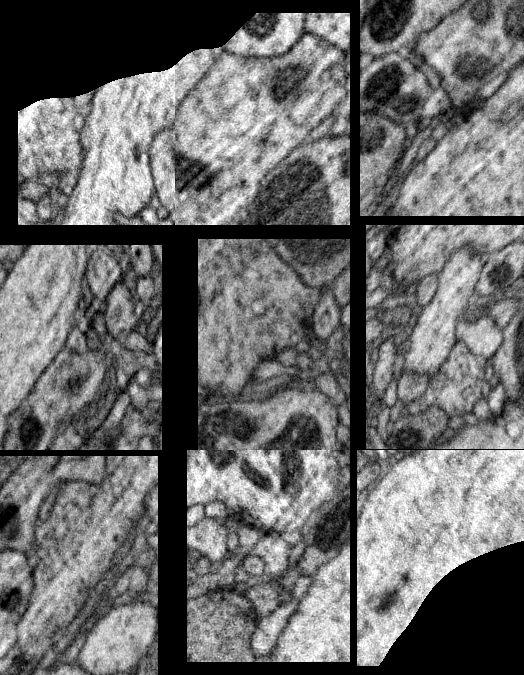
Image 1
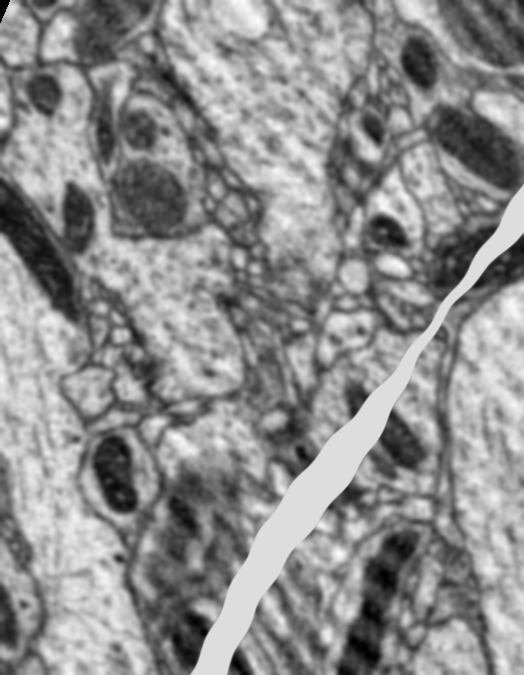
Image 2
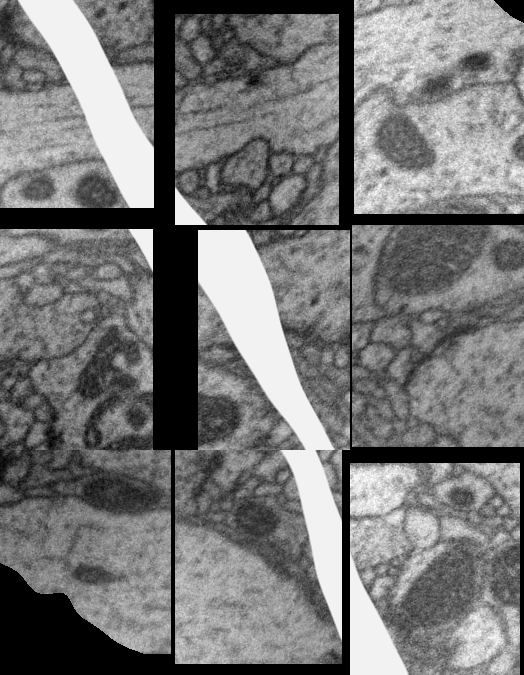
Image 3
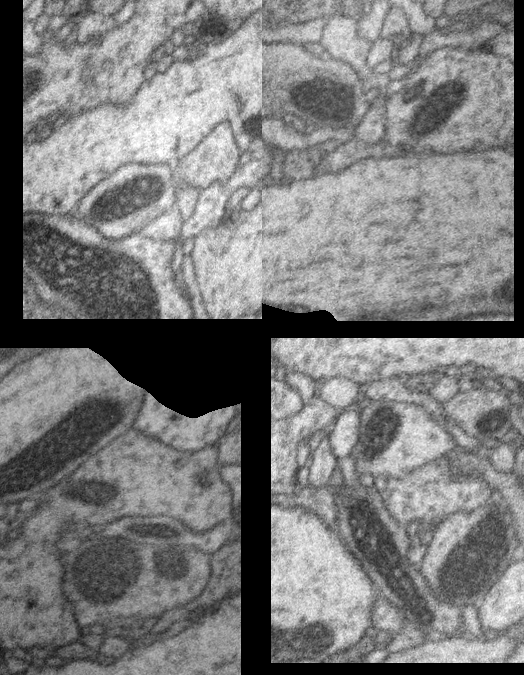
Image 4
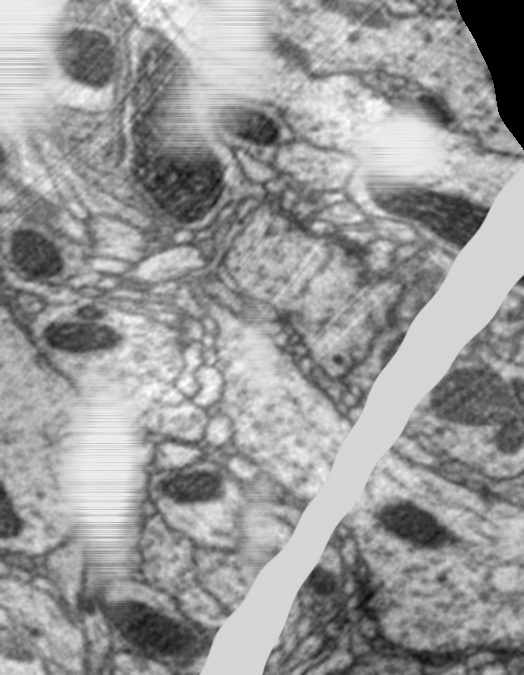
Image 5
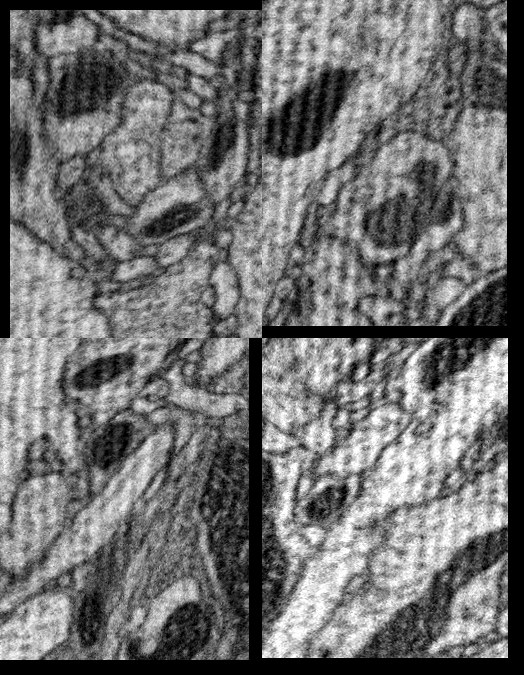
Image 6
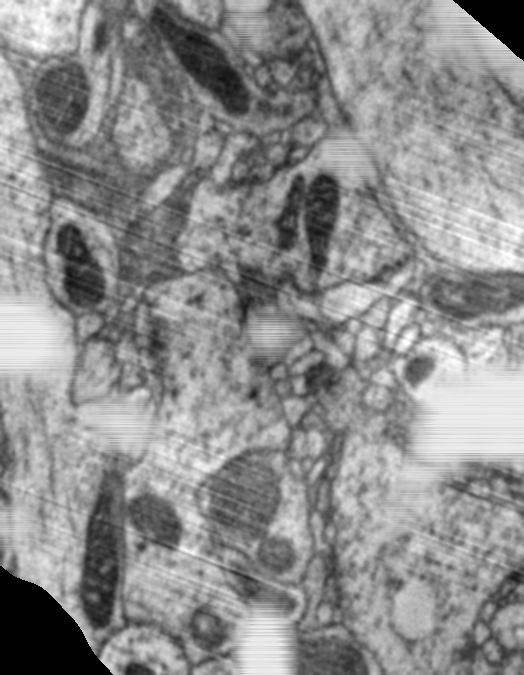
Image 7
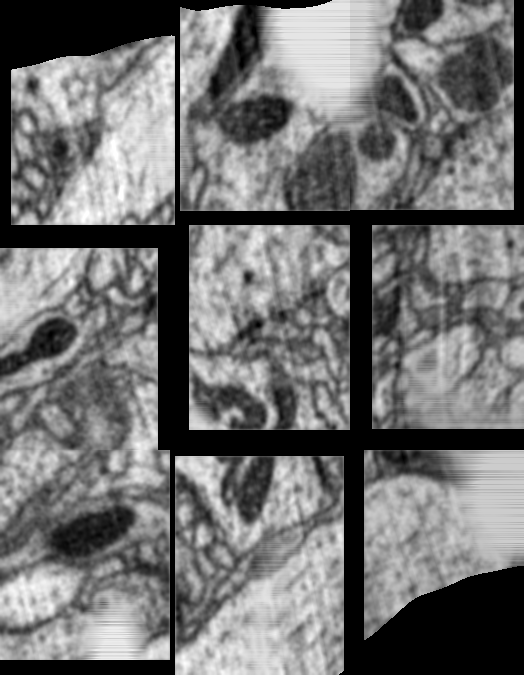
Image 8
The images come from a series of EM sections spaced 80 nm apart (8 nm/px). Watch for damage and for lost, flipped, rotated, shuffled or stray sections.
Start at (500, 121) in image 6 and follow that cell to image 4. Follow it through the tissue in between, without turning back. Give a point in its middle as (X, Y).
(5, 597)

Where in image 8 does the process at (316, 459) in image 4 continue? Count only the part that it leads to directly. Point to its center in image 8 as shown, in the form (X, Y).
(381, 407)

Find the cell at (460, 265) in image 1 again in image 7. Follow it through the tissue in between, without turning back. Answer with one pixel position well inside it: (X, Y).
(433, 373)

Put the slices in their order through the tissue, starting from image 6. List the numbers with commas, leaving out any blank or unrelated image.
6, 5, 4, 2, 7, 8, 3, 1

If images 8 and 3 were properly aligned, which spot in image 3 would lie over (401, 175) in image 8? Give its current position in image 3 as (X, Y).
(503, 293)

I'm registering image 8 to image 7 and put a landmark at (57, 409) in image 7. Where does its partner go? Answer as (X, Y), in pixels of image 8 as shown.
(119, 200)

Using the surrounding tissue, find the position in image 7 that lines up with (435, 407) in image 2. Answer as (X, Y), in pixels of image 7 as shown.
(375, 208)

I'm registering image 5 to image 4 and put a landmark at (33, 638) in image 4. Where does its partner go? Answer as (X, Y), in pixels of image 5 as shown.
(305, 344)

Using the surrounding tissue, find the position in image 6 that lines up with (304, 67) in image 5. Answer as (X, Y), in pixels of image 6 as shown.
(394, 526)

